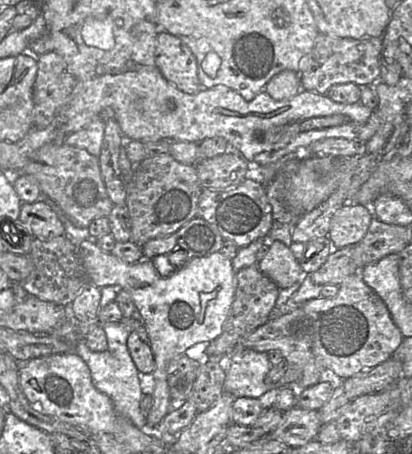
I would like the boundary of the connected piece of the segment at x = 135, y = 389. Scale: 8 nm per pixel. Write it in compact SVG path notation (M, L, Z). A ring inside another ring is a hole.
M121 321L104 324L102 328L108 343L105 351L94 352L90 350L86 340L81 339L75 344L74 352L87 364L95 388L112 400L116 411L132 421L144 433L151 433L153 427L147 426L146 417L140 408L142 390L139 381L139 371L127 347L127 339L131 330Z

